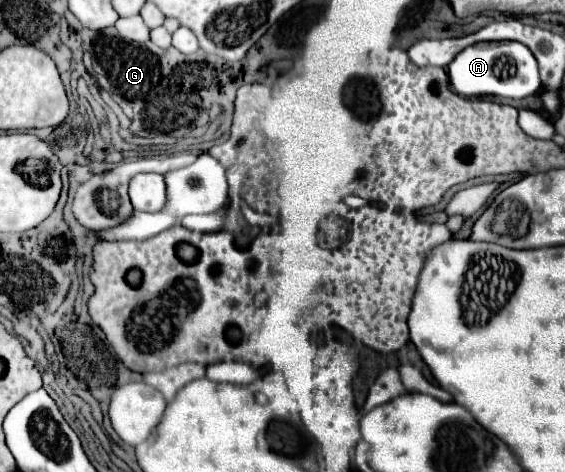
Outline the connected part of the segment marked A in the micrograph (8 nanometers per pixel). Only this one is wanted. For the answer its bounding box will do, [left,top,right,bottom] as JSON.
[447,41,541,99]

